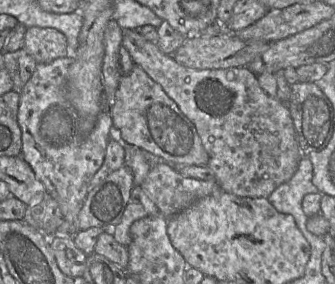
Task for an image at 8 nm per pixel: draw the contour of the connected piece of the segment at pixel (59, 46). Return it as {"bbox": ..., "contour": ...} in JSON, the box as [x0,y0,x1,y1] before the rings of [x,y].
{"bbox":[24,27,69,63],"contour":[[[28,27],[25,32],[24,49],[36,63],[50,63],[69,55],[65,35],[55,28]]]}

